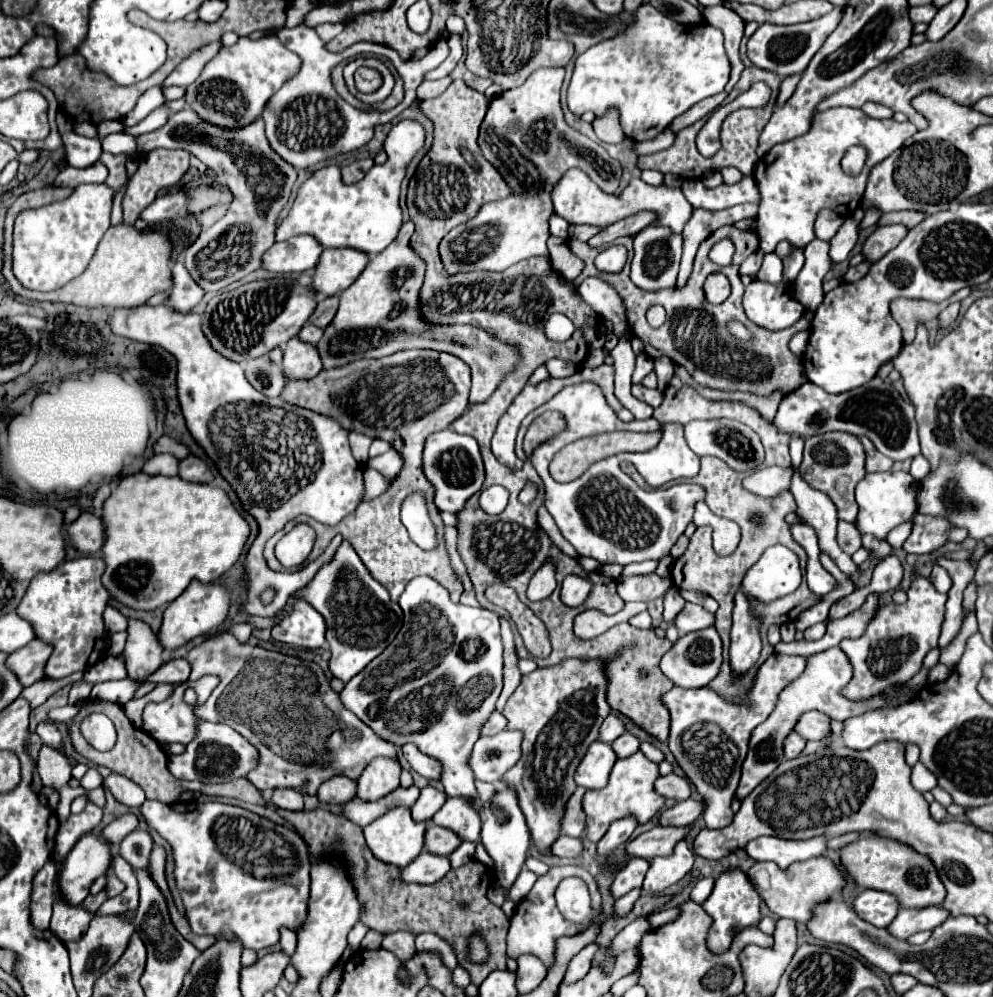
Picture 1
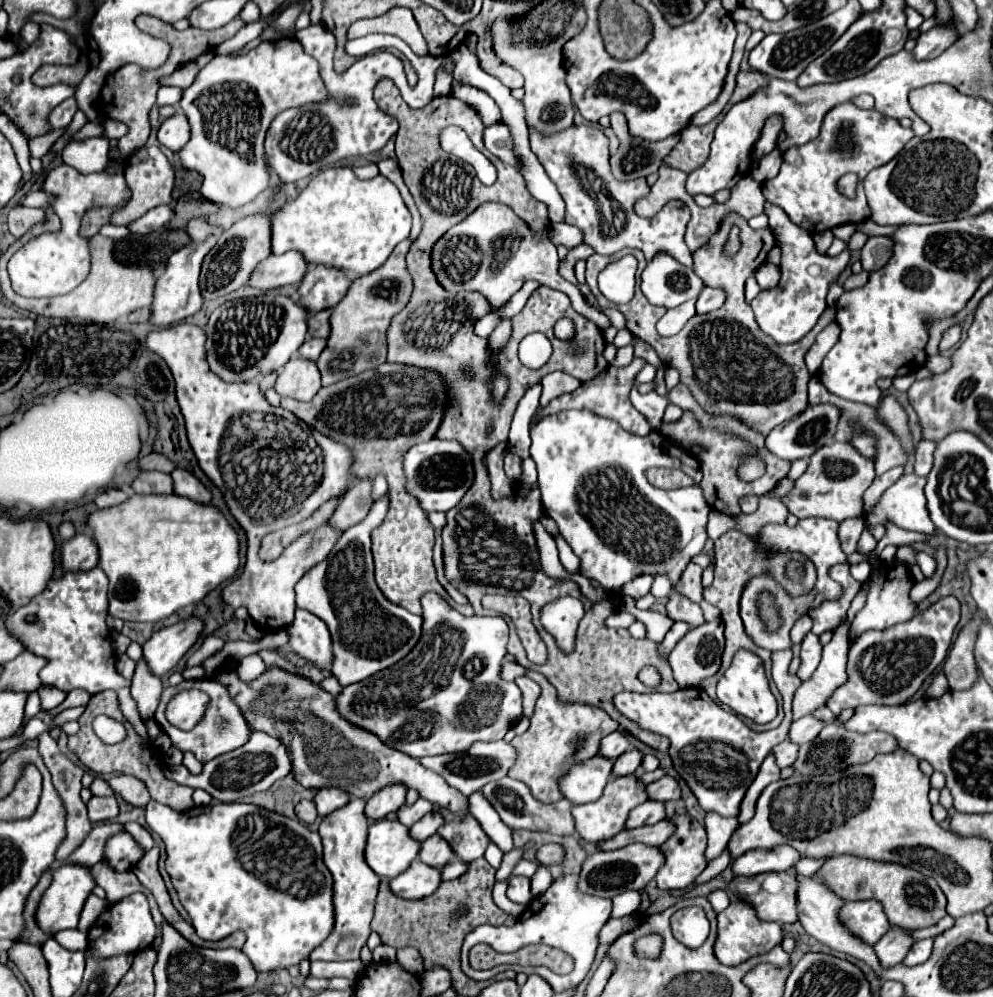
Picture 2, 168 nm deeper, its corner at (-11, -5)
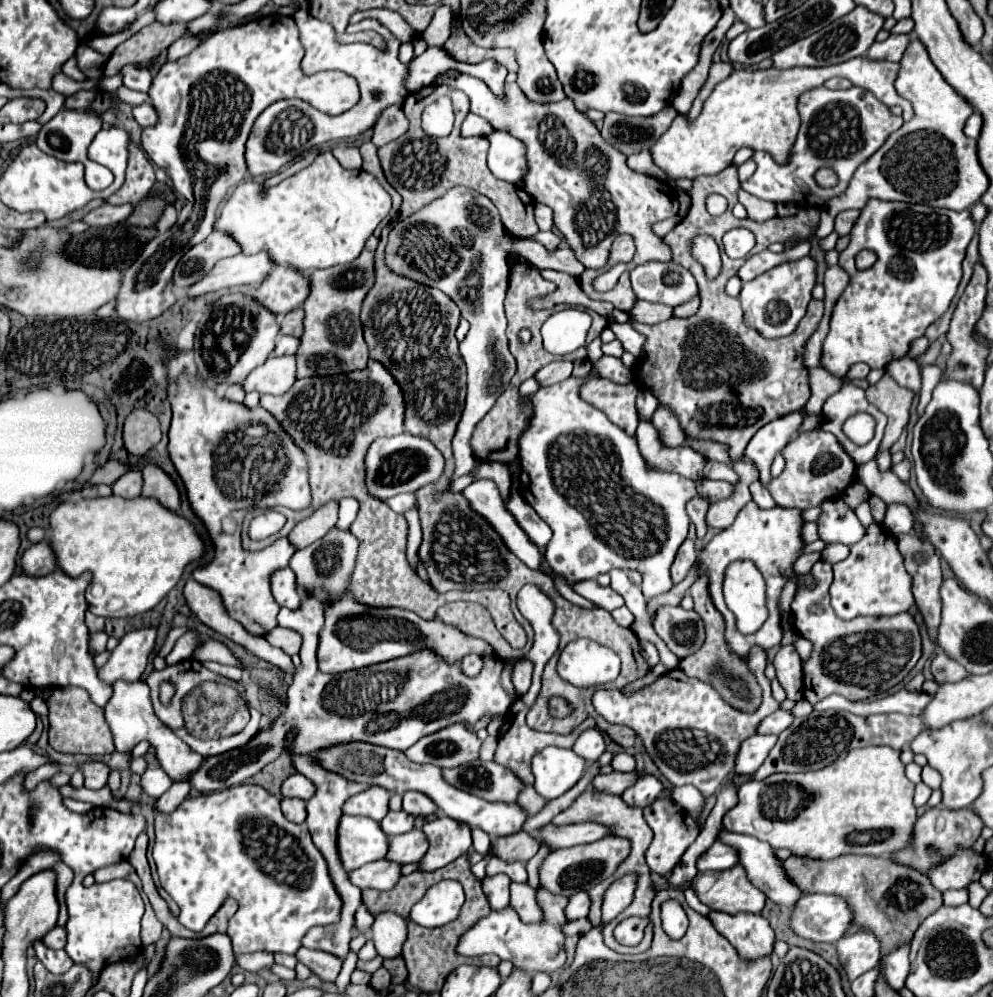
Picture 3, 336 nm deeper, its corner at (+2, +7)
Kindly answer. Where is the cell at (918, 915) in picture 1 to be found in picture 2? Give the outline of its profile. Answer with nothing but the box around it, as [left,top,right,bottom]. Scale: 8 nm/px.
[875,926,915,966]

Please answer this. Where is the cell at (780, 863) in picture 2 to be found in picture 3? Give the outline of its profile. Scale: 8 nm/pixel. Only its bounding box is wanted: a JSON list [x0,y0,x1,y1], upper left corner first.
[696,842,738,872]

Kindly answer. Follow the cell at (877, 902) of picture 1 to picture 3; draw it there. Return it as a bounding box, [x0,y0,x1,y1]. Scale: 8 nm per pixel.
[790,894,850,942]

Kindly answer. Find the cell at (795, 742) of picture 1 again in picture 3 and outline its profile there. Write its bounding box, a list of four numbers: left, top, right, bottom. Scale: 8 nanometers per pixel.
[734,734,776,774]

